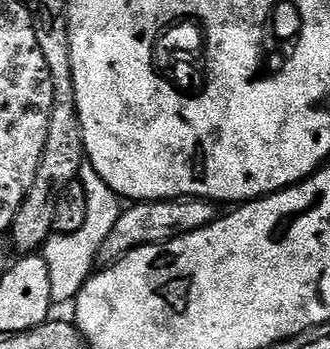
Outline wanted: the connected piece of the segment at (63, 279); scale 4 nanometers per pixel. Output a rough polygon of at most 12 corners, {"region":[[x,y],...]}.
{"region":[[102,179],[83,186],[85,224],[41,249],[54,303],[78,296],[121,202]]}

